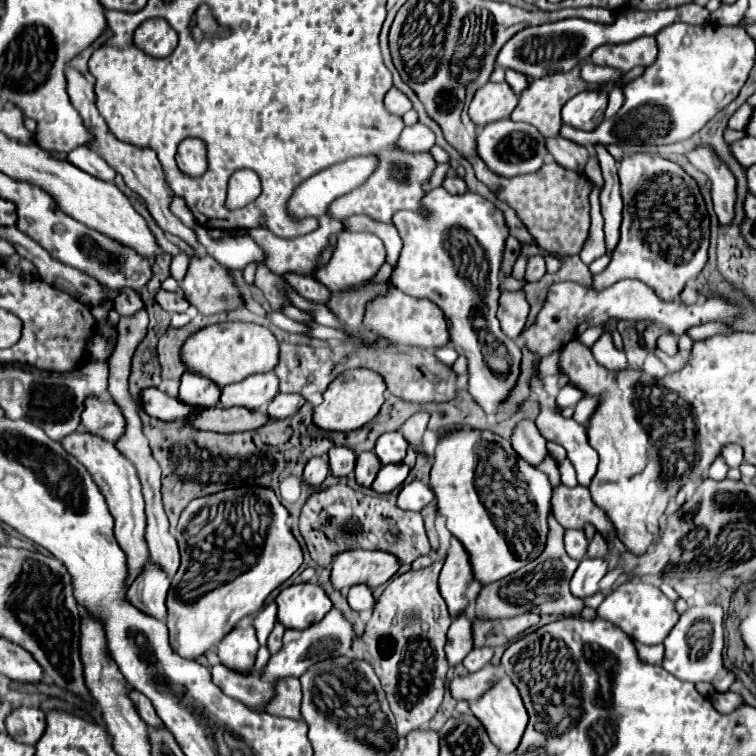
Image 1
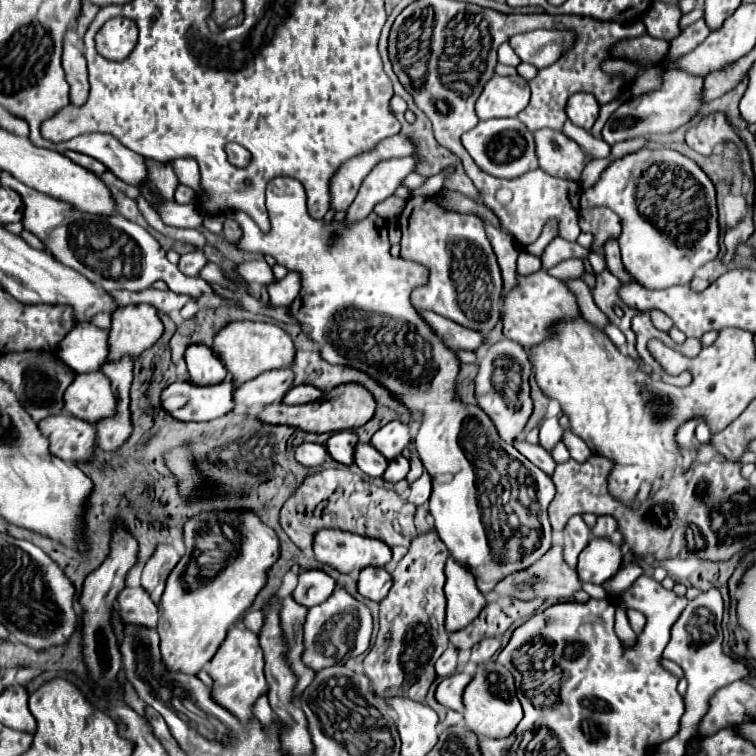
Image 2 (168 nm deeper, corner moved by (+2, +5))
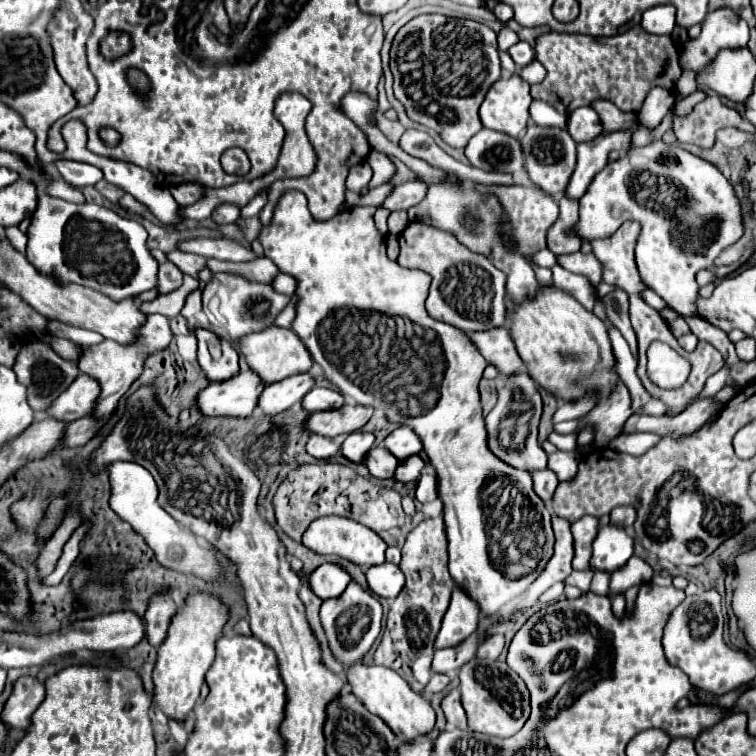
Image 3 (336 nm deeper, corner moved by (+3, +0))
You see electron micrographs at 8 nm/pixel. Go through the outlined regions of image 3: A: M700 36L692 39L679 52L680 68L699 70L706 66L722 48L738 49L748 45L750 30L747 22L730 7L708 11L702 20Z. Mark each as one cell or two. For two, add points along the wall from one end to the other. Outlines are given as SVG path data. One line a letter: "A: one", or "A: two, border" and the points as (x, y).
A: one

